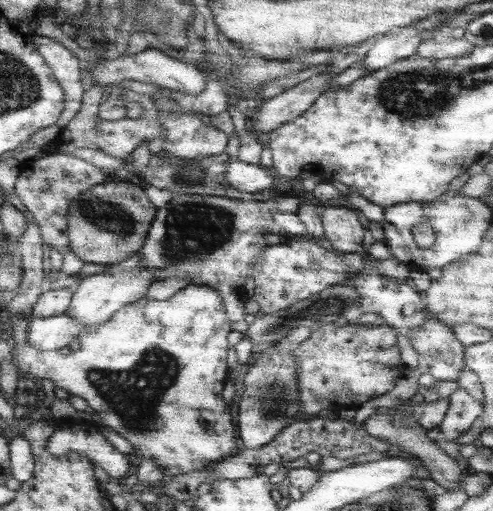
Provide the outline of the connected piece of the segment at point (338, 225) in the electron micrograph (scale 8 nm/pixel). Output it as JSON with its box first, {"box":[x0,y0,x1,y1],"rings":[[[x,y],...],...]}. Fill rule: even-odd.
{"box":[319,206,363,252],"rings":[[[325,206],[319,212],[323,237],[332,249],[341,252],[359,252],[363,220],[354,211],[344,206]]]}

